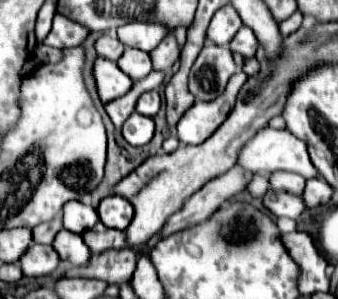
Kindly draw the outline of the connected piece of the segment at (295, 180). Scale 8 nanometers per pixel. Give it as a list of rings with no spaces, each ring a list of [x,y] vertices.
[[[275,171],[269,175],[269,183],[273,191],[287,191],[293,195],[301,195],[305,187],[305,179],[295,173],[285,173],[285,171]]]

